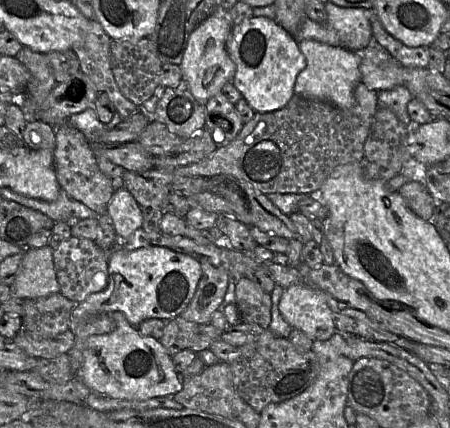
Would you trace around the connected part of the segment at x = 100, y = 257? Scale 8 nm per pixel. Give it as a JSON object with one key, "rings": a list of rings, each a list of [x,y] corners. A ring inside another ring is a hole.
{"rings":[[[71,236],[53,249],[53,262],[60,293],[76,304],[107,286],[108,258],[92,240]]]}

